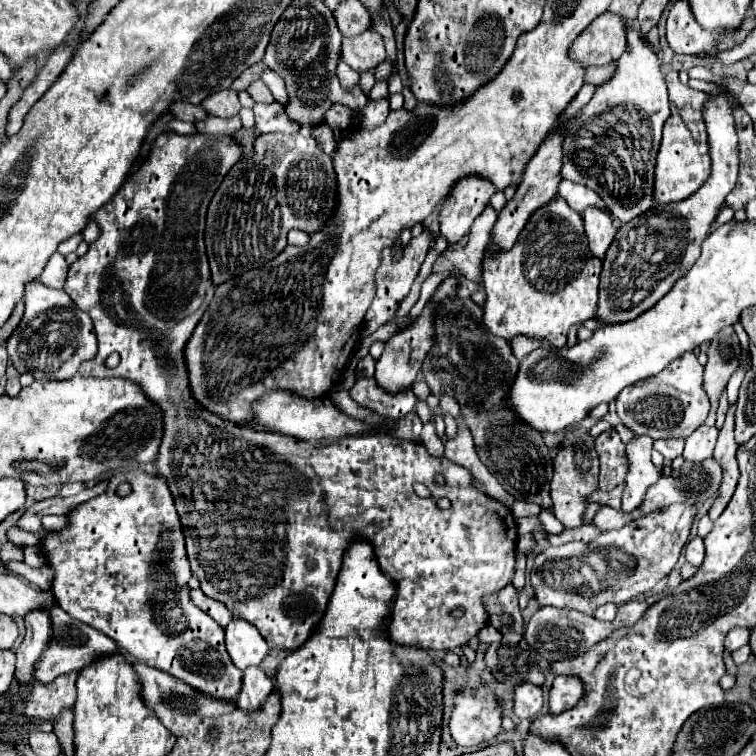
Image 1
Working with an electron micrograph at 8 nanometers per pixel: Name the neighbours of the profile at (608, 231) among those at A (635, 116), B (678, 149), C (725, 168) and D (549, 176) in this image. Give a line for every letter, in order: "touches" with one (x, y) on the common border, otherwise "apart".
A: touches (612, 215)
B: apart
C: touches (611, 243)
D: apart

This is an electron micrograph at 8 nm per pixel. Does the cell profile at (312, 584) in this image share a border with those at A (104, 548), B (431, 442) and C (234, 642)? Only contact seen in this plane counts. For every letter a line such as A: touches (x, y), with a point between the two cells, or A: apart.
A: touches (179, 520)
B: touches (427, 450)
C: touches (256, 628)

